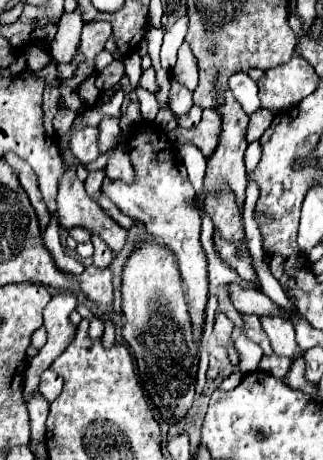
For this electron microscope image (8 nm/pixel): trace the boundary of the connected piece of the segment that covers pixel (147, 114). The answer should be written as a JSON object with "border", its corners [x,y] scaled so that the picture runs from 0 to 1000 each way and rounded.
{"border":[[[440,196],[440,200],[427,200],[427,213],[433,213],[433,243],[440,243],[440,252],[446,257],[483,257],[495,230],[489,230],[477,204]]]}

